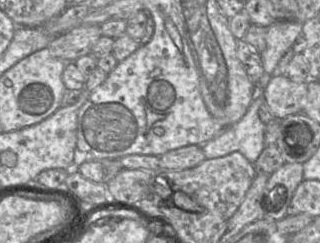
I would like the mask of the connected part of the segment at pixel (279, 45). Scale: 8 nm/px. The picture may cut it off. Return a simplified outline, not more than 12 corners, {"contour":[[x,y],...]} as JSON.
{"contour":[[276,20],[266,28],[261,53],[266,75],[302,33],[299,21]]}

